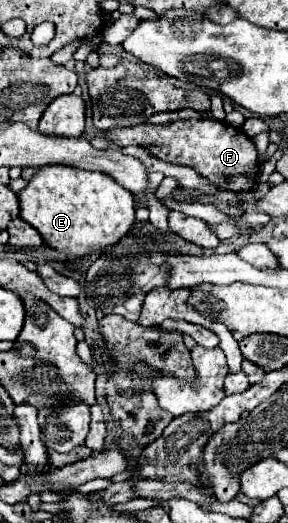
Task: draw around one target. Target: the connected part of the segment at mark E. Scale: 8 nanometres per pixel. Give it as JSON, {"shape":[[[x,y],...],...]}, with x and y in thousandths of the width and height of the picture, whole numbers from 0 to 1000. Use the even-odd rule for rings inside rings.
{"shape":[[[177,314],[177,317],[142,317],[128,321],[122,337],[101,344],[101,352],[59,371],[66,375],[66,398],[73,398],[73,417],[101,424],[115,436],[135,440],[149,459],[191,474],[212,478],[240,489],[295,489],[337,478],[372,478],[378,470],[406,467],[441,440],[469,424],[469,379],[448,363],[413,356],[392,340],[365,337],[358,329],[302,329],[281,321],[253,317],[212,317],[212,314]]]}

